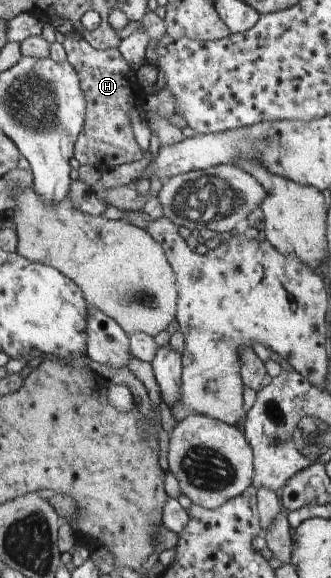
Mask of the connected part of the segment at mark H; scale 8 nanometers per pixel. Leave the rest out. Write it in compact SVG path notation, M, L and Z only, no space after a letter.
M66 36L62 46L66 51L66 58L82 76L82 92L86 92L86 104L90 104L90 112L86 112L86 128L82 127L82 136L78 135L78 148L74 148L74 156L81 165L92 165L106 168L136 162L142 158L142 150L136 142L134 128L130 122L130 112L138 110L140 116L146 104L145 93L139 83L137 71L125 60L118 48L99 51L88 44L83 38L69 38Z

